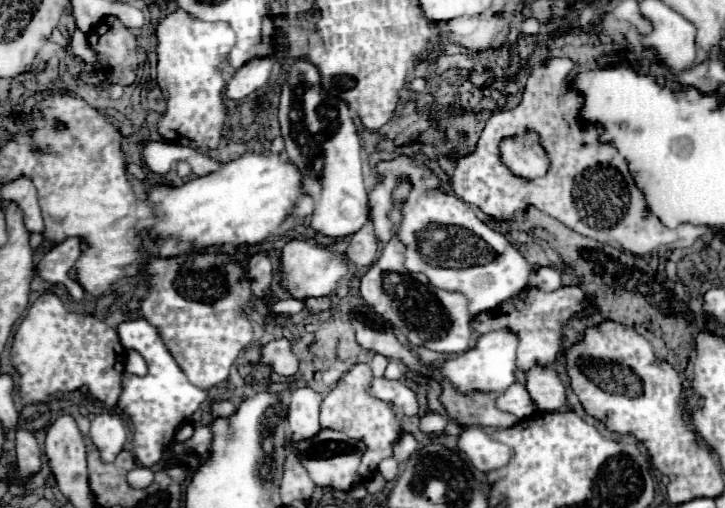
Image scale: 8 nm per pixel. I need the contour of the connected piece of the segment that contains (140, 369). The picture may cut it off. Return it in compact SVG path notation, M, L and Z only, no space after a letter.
M126 351L126 371L134 375L146 375L146 363L138 351Z

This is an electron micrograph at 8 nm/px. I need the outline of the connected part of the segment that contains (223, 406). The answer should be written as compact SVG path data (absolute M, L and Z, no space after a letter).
M220 401L220 403L212 403L212 413L214 413L214 417L218 419L218 417L230 417L230 415L234 415L234 411L236 411L238 407L232 403L232 401Z

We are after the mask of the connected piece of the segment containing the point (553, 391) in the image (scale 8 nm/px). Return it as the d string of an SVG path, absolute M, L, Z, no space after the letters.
M532 367L526 371L526 391L538 411L558 411L566 401L564 385L550 367Z

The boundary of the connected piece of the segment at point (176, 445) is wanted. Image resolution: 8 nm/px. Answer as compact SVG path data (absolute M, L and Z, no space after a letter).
M204 425L204 427L194 429L194 435L192 435L188 441L184 441L184 443L174 441L174 443L170 445L170 449L176 451L176 453L196 451L196 453L202 453L202 455L204 455L204 453L208 451L210 443L212 443L212 431L210 431L210 425Z

